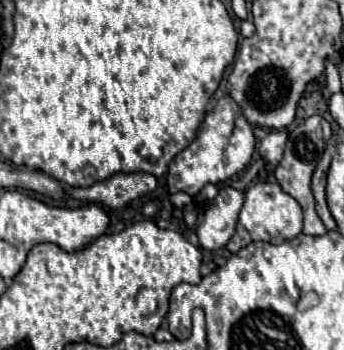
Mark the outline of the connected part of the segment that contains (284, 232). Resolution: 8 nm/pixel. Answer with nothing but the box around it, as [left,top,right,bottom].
[227,183,303,253]

